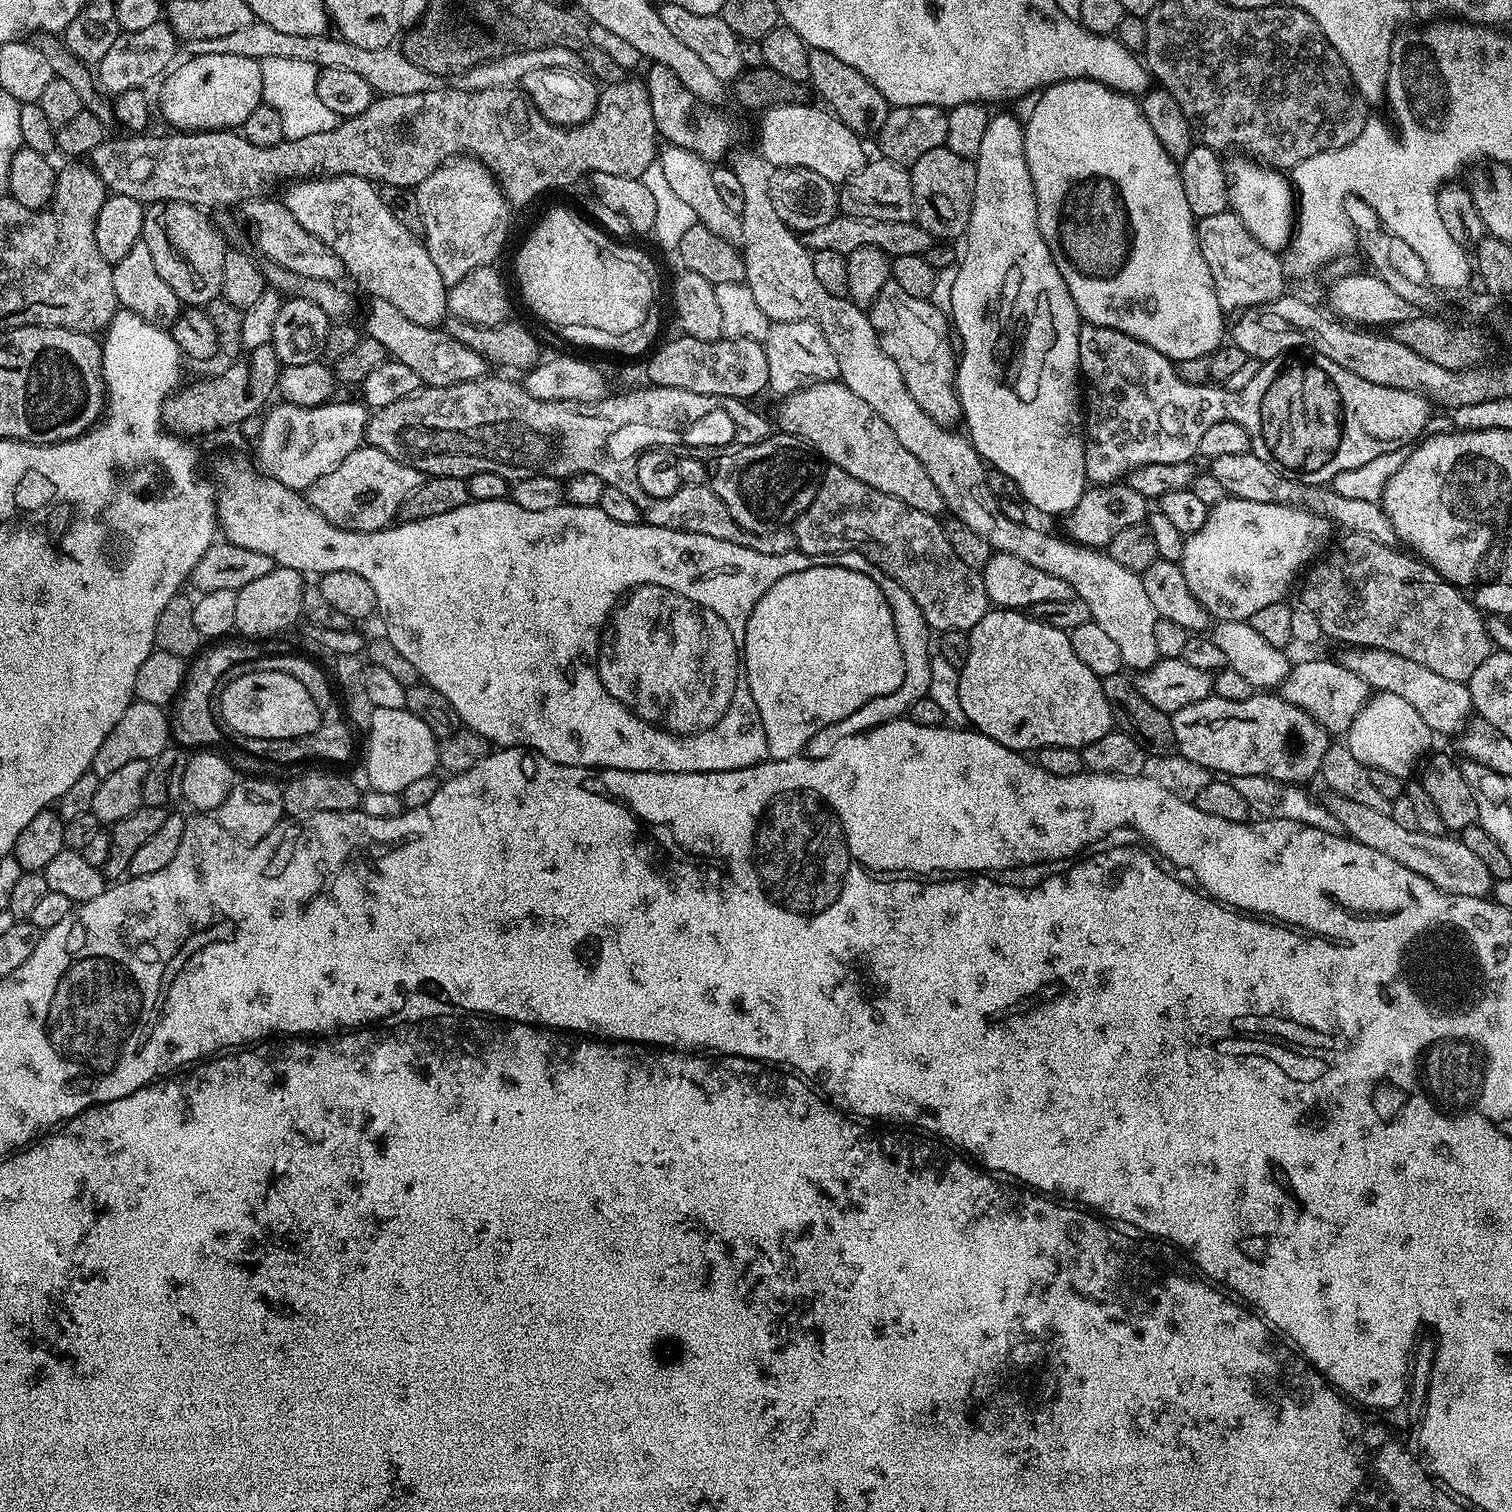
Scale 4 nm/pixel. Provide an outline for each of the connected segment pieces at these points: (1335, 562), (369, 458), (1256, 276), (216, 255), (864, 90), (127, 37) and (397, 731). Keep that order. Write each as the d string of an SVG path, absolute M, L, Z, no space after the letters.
M1350 532L1341 535L1341 537L1340 541L1337 539L1335 543L1331 545L1330 551L1327 554L1321 555L1319 559L1307 569L1307 572L1309 571L1308 577L1306 577L1307 572L1303 577L1303 580L1305 580L1304 600L1302 600L1302 604L1303 607L1308 609L1310 614L1314 614L1314 618L1318 618L1318 626L1320 627L1321 633L1323 633L1327 639L1329 636L1330 639L1337 640L1340 646L1390 650L1390 654L1402 654L1402 658L1410 658L1410 662L1418 662L1422 666L1426 666L1426 670L1434 670L1434 674L1442 674L1442 678L1467 682L1474 674L1474 670L1478 670L1478 666L1482 666L1482 662L1486 662L1486 658L1491 656L1494 651L1492 640L1488 637L1488 625L1480 609L1477 608L1460 589L1455 588L1448 580L1442 579L1438 573L1432 569L1430 564L1425 564L1423 560L1417 558L1415 555L1407 554L1408 556L1406 556L1404 553L1398 552L1398 548L1391 544L1383 544L1374 538L1363 536L1357 532Z
M362 446L354 450L342 466L334 466L330 474L322 474L318 482L311 484L306 490L306 499L315 512L326 518L326 522L342 530L377 532L397 519L402 502L406 502L408 495L422 486L425 479L423 472L390 458L390 454L382 454L382 450L371 446Z
M1229 210L1222 214L1210 214L1210 218L1199 218L1196 221L1196 237L1198 250L1202 250L1202 258L1206 266L1210 266L1210 278L1214 278L1214 290L1218 294L1218 302L1225 313L1236 314L1245 308L1253 308L1266 302L1274 302L1285 295L1284 280L1286 273L1283 259L1277 253L1266 250L1250 230L1242 222L1242 218Z
M177 200L154 202L144 210L142 242L150 246L158 275L184 306L206 306L222 290L222 266L228 248L223 234L208 221L208 216L205 209Z
M813 48L810 51L810 84L811 87L816 87L817 94L825 100L823 103L843 124L850 126L850 130L854 130L857 136L869 138L868 136L875 137L880 133L888 117L890 105L865 76L854 70L854 66L846 66L846 62L834 58L834 54L828 54L826 50Z
M166 22L147 26L144 30L118 35L114 46L110 46L110 50L102 54L99 64L95 65L94 79L99 91L104 94L109 92L109 97L114 98L126 90L148 86L155 76L163 77L173 61L177 59L175 58L176 44L178 45L178 37L172 33L172 27Z
M372 708L370 714L372 725L368 728L368 780L372 788L403 794L406 786L410 786L410 782L415 782L417 778L426 778L437 771L438 738L430 730L430 726L422 722L422 718L418 718L407 708L402 710Z

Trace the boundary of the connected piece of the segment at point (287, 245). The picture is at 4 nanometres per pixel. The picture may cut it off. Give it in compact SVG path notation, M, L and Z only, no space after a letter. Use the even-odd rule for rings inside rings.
M253 198L243 201L244 216L252 223L252 232L256 235L256 244L266 259L277 268L285 268L295 276L307 280L331 280L340 282L345 279L344 263L314 234L302 230L298 226L298 218L290 214L290 210L279 199ZM343 278L343 279L342 279Z

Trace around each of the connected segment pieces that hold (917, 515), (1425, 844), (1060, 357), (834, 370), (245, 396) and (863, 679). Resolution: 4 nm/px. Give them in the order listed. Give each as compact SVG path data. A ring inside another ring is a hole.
M829 467L827 471L825 476L823 473L819 477L820 489L816 496L814 492L804 511L791 525L790 530L796 536L799 551L811 556L833 556L839 552L862 554L871 564L878 566L878 570L894 578L908 591L910 598L918 602L929 629L937 633L968 632L990 611L983 575L977 569L966 566L966 562L962 562L962 558L954 554L944 533L943 523L937 517L922 514L922 510L906 506L906 502L902 502L897 496L882 494L882 490L866 486L866 482L858 482L858 478L854 478L854 474L846 474L846 470Z
M1336 796L1334 802L1336 807L1331 809L1332 815L1338 818L1343 831L1353 840L1362 842L1362 846L1370 846L1370 850L1379 850L1386 854L1386 858L1394 858L1398 866L1406 866L1406 870L1426 878L1444 892L1470 898L1488 898L1493 895L1494 879L1490 870L1455 835L1435 836L1416 828L1401 826L1391 812L1374 810L1371 806L1362 806L1362 802L1350 802L1341 796Z
M1008 111L1008 112L1000 112L1000 113L998 113L998 114L997 114L997 116L996 116L996 113L995 113L995 115L993 115L993 116L992 116L992 117L991 117L991 119L989 119L989 121L988 121L988 125L987 125L987 126L986 126L986 135L984 135L984 136L983 136L983 138L982 138L982 147L980 147L980 148L979 148L979 149L978 149L978 154L977 154L977 155L976 155L976 157L975 157L975 160L974 160L974 163L975 163L975 166L976 166L976 181L975 181L975 182L974 182L974 206L973 206L973 207L972 207L972 209L971 209L971 210L970 210L970 222L969 222L969 223L968 223L968 231L967 231L967 233L966 233L966 241L967 241L967 240L968 240L968 245L966 245L966 246L965 246L965 248L964 248L964 252L963 252L963 248L962 248L962 255L961 255L961 256L960 256L960 257L959 257L959 260L958 260L958 267L957 267L957 268L956 268L956 277L955 277L955 278L954 278L954 286L953 286L953 287L952 287L952 289L951 289L951 290L950 290L950 306L949 306L949 307L948 307L948 312L949 312L949 313L950 313L950 324L951 324L951 327L952 327L952 328L953 328L953 329L954 329L954 332L955 332L955 335L956 335L956 336L957 336L957 337L958 337L958 344L959 344L959 347L960 347L960 344L961 344L961 346L962 346L962 347L964 347L964 349L962 349L962 350L961 350L961 349L959 349L959 352L958 352L958 359L957 359L957 362L956 362L956 393L957 393L957 394L958 394L958 398L959 398L959 399L960 399L960 415L961 415L961 417L962 417L962 424L963 424L963 427L965 427L965 426L966 426L966 427L968 427L968 429L966 429L966 435L967 435L967 437L968 437L968 439L969 439L969 440L971 440L971 442L972 442L972 445L974 445L974 447L976 447L976 452L977 452L977 453L978 453L978 454L979 454L979 455L980 455L980 459L981 459L981 460L983 460L983 461L984 461L984 463L985 463L985 465L988 465L988 466L991 466L991 467L993 467L993 468L997 468L997 469L998 469L998 470L1002 470L1002 474L1006 474L1006 478L1010 478L1010 479L1011 479L1011 480L1012 480L1012 481L1013 481L1013 482L1014 482L1014 486L1015 486L1015 487L1016 487L1016 490L1017 490L1017 493L1018 493L1018 496L1019 496L1019 499L1020 499L1020 500L1021 500L1021 501L1023 501L1023 503L1024 503L1024 504L1025 504L1025 505L1027 505L1027 507L1028 507L1028 508L1029 508L1029 509L1032 509L1032 508L1037 508L1037 510L1038 510L1038 511L1040 511L1040 512L1045 512L1045 514L1046 514L1046 515L1048 515L1048 516L1057 516L1057 518L1060 518L1060 517L1063 517L1063 516L1064 516L1064 515L1065 515L1065 514L1067 514L1067 512L1069 512L1069 511L1070 511L1070 510L1074 510L1074 506L1078 506L1078 498L1082 498L1082 494L1083 494L1083 493L1084 493L1084 492L1085 492L1085 491L1086 491L1086 481L1087 481L1087 480L1088 480L1088 475L1087 475L1087 474L1086 474L1086 466L1085 466L1085 465L1084 465L1084 425L1083 425L1083 423L1082 423L1082 377L1081 377L1081 375L1080 375L1080 359L1079 359L1079 358L1078 358L1078 334L1079 334L1079 333L1080 333L1080 326L1081 326L1081 323L1082 323L1082 321L1081 321L1081 318L1080 318L1080 315L1079 315L1079 314L1078 314L1078 310L1077 310L1077 309L1076 309L1076 307L1075 307L1075 306L1074 306L1074 298L1070 298L1070 290L1066 290L1066 282L1062 282L1062 274L1058 274L1058 266L1054 266L1054 258L1053 258L1053 257L1052 257L1052 255L1051 255L1051 254L1050 254L1050 246L1046 246L1046 238L1042 238L1042 230L1038 230L1038 206L1037 206L1037 205L1036 205L1036 195L1035 195L1035 194L1034 194L1034 182L1033 182L1033 181L1032 181L1032 179L1031 179L1031 178L1030 178L1030 166L1026 166L1026 146L1025 146L1025 145L1024 145L1024 124L1023 124L1023 123L1022 123L1022 122L1021 122L1021 121L1020 121L1020 120L1019 120L1019 118L1018 118L1018 117L1016 117L1016 116L1015 116L1015 114L1013 114L1013 113L1012 113L1012 112L1011 112L1011 111Z
M787 320L781 324L773 323L768 330L766 341L768 349L768 388L777 392L777 397L789 396L799 388L811 384L822 384L837 379L840 363L836 351L830 346L826 334L813 320Z
M271 344L253 348L247 355L248 360L240 358L229 363L232 365L221 376L198 380L194 384L185 383L173 392L164 402L165 429L185 438L197 438L203 432L216 432L219 428L235 429L251 416L259 417L273 399L271 396L276 392L282 365Z
M810 566L810 570L798 570L794 574L786 574L786 578L778 578L748 615L746 634L744 635L744 669L748 675L750 694L754 698L754 706L758 706L758 714L762 718L762 730L766 730L766 746L768 759L789 760L801 755L807 749L810 738L818 734L818 730L826 730L826 726L834 726L834 722L842 722L842 718L850 718L858 706L866 706L874 698L882 698L886 694L894 694L898 686L902 686L902 678L906 678L906 662L902 646L898 646L898 630L894 630L894 614L890 614L890 602L886 602L886 594L878 590L878 586L866 574L858 570L845 570L842 566Z

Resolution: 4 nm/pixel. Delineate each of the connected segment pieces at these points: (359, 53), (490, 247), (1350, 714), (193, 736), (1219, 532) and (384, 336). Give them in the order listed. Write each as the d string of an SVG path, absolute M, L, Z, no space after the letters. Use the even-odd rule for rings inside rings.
M254 22L250 26L239 29L222 38L206 38L205 40L189 40L186 44L188 56L202 54L239 54L241 58L295 58L301 62L310 62L317 69L341 68L351 70L370 82L373 93L381 96L394 94L424 94L426 90L438 90L442 87L442 76L430 70L422 70L422 66L414 66L406 58L406 54L396 46L366 50L362 46L354 46L350 42L340 39L336 34L323 36L307 36L306 34L286 34L274 30L274 26Z
M453 158L416 185L414 191L420 211L422 243L434 260L438 274L442 274L445 284L457 284L462 278L466 278L466 274L470 274L470 270L487 268L493 263L492 259L503 250L504 243L508 240L510 205L500 191L496 177L488 171L485 164L475 158Z
M1304 659L1300 664L1291 665L1284 683L1278 689L1286 702L1306 710L1329 734L1347 733L1354 718L1370 699L1370 689L1358 674L1346 670L1337 659Z
M224 638L211 646L205 647L187 665L184 685L180 687L180 695L176 697L170 708L171 739L185 750L208 750L216 746L216 743L220 740L220 732L216 729L218 720L214 715L214 705L217 703L220 689L223 687L222 674L226 674L226 670L230 670L230 666L238 666L247 660L257 660L262 654L259 639L232 639Z
M1225 498L1209 507L1204 525L1185 539L1178 563L1184 571L1186 586L1190 586L1190 594L1198 598L1198 602L1202 602L1205 610L1217 621L1251 621L1253 614L1262 610L1262 606L1270 606L1270 602L1287 597L1296 575L1298 580L1305 565L1329 547L1332 532L1334 525L1324 516L1315 516L1307 508L1298 508L1295 504L1267 504Z
M373 299L371 303L368 317L362 323L363 331L374 338L374 342L382 342L391 359L410 366L410 370L418 374L421 385L429 388L458 386L462 382L480 380L489 371L490 365L482 358L482 354L474 354L470 346L462 346L458 338L450 338L443 327L418 326L418 322L410 322L410 318L402 314L402 310L390 306L390 302L385 300Z

